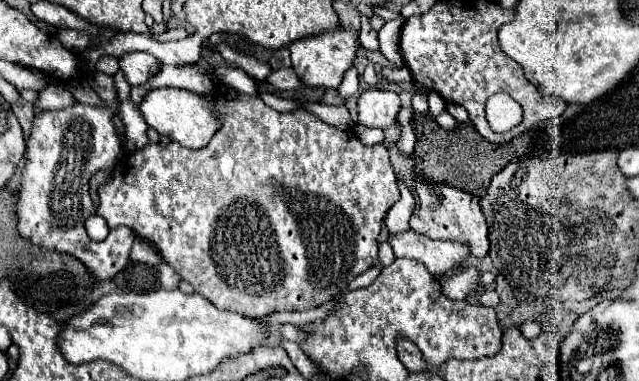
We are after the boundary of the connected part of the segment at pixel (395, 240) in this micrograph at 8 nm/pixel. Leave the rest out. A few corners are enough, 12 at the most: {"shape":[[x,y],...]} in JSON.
{"shape":[[416,231],[390,235],[396,257],[422,261],[434,277],[470,255],[462,241]]}

